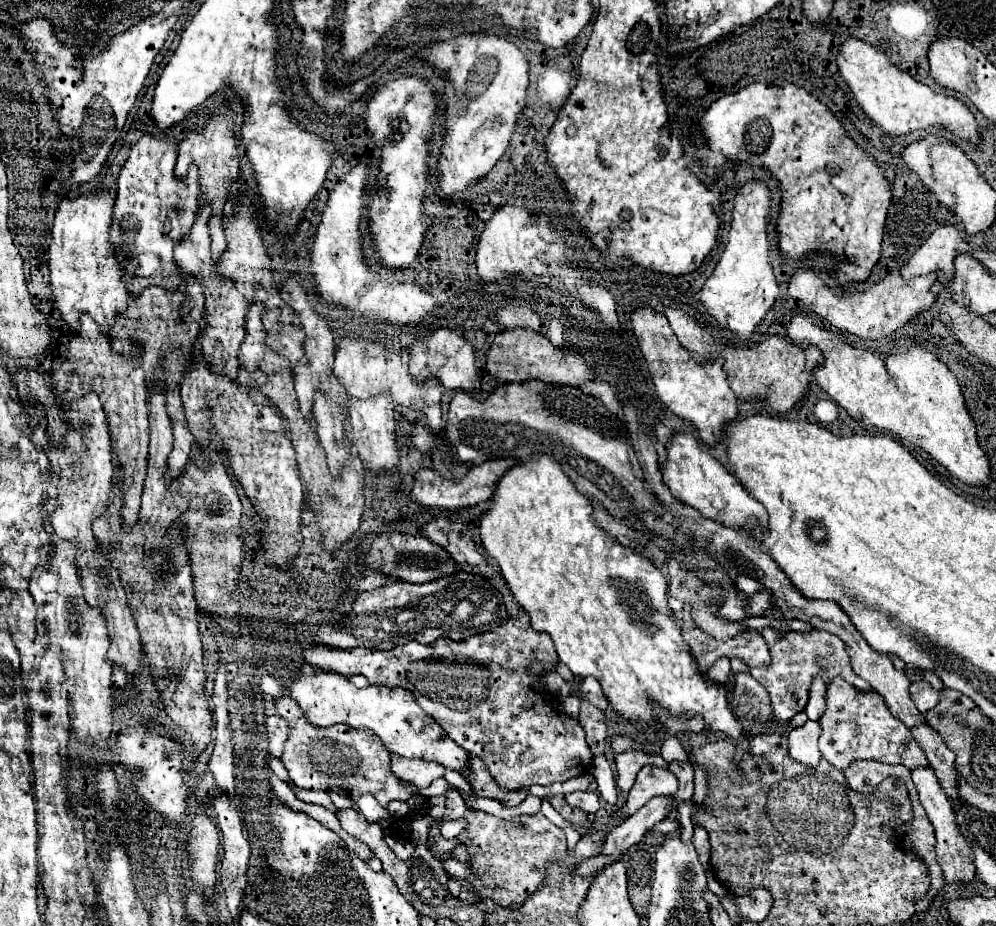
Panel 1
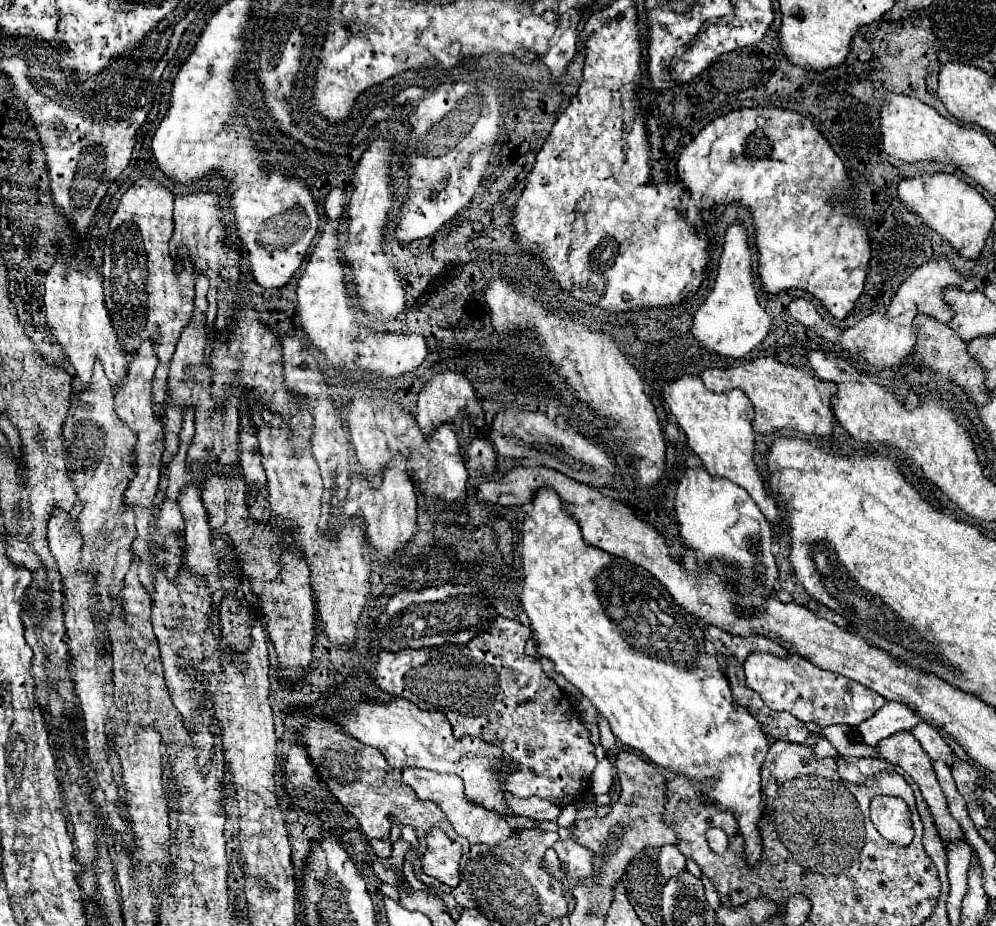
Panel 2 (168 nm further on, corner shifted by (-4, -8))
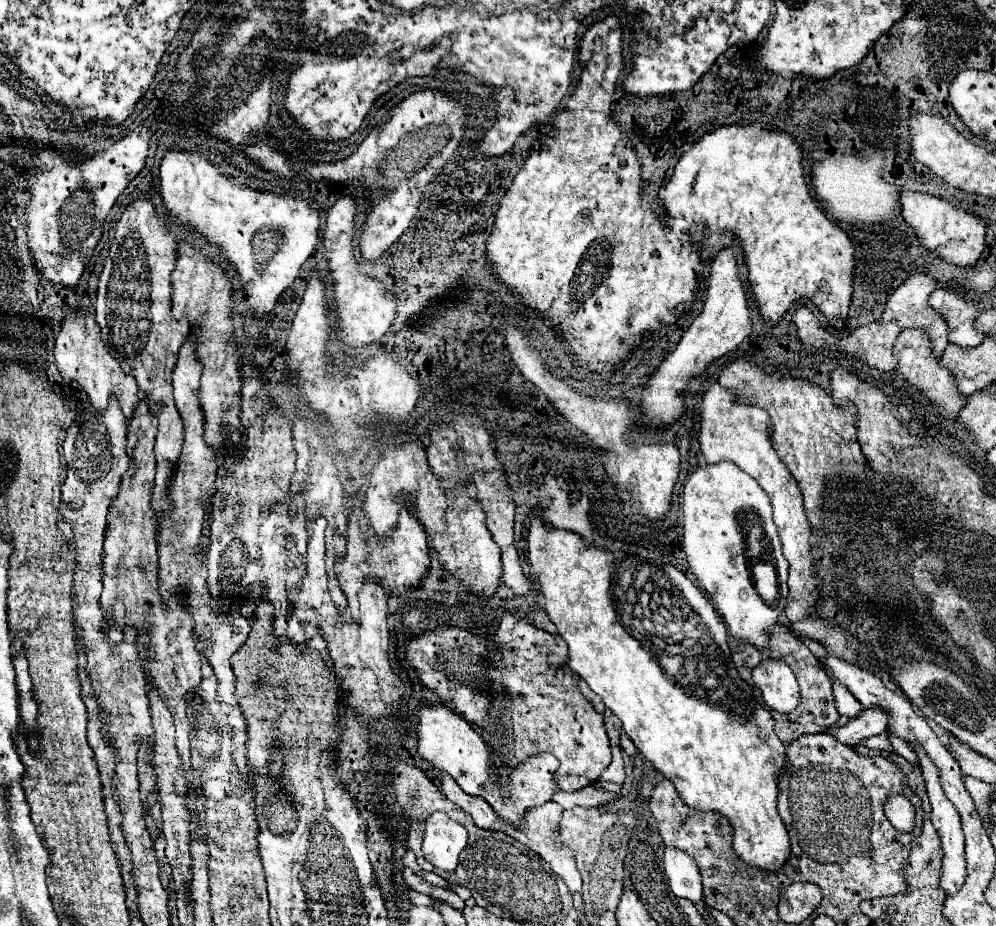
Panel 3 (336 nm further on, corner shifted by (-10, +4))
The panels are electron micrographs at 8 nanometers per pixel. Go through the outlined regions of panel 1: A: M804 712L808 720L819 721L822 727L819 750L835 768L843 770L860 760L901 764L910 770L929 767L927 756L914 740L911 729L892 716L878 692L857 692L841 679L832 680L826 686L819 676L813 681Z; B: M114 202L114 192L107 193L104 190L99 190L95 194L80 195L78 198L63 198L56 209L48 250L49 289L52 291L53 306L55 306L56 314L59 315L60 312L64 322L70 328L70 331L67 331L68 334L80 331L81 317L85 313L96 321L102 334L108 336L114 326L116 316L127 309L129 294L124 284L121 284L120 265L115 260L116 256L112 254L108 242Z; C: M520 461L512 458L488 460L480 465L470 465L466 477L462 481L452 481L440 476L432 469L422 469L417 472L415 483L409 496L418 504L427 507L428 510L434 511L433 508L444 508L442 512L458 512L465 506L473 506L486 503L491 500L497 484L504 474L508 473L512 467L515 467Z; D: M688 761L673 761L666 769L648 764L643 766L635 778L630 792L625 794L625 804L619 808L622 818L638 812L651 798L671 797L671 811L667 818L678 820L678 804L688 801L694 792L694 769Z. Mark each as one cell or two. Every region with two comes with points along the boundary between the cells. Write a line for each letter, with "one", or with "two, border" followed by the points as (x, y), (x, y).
A: two, border (826, 686), (825, 704), (819, 721)
B: one
C: one
D: two, border (664, 769), (667, 769), (677, 780), (677, 787), (671, 796)

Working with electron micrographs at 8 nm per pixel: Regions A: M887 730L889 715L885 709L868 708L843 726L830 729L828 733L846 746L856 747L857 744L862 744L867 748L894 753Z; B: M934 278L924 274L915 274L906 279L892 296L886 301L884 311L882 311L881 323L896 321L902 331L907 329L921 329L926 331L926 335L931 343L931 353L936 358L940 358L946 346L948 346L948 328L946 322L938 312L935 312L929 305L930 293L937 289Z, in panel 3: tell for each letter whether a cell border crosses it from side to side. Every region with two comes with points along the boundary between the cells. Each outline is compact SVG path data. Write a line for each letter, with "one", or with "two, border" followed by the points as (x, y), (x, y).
A: two, border (886, 733), (882, 732), (871, 735), (858, 743)
B: one

